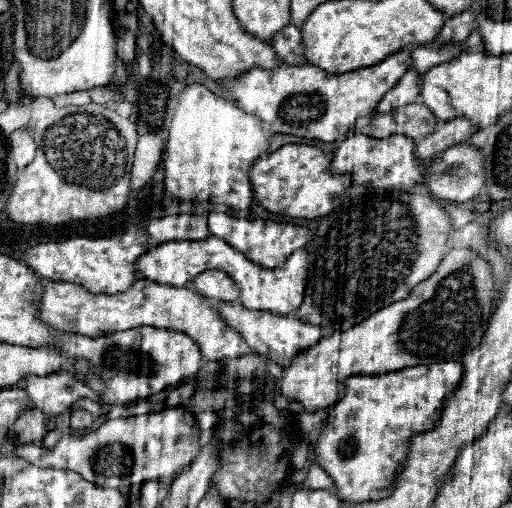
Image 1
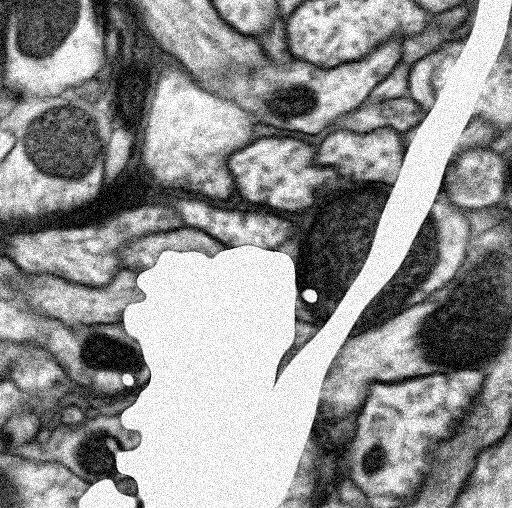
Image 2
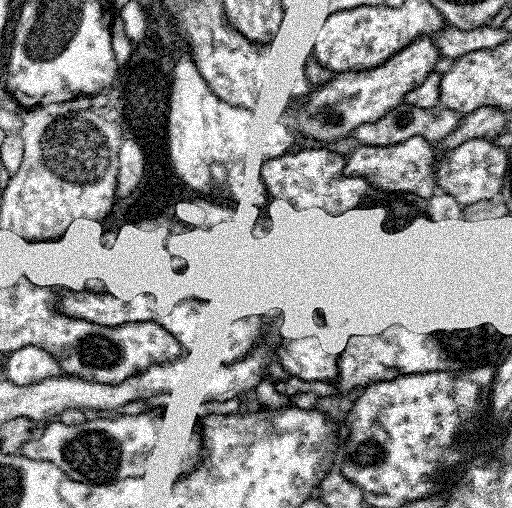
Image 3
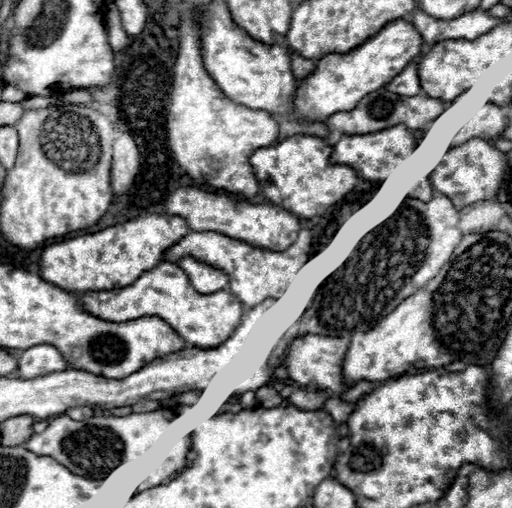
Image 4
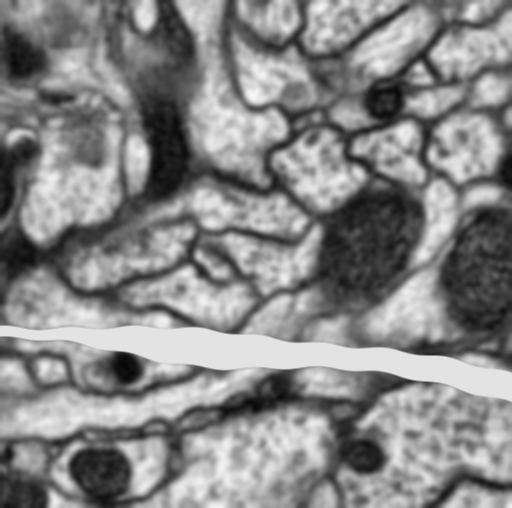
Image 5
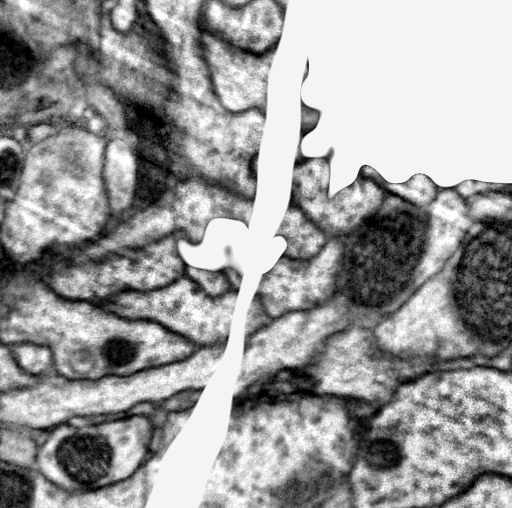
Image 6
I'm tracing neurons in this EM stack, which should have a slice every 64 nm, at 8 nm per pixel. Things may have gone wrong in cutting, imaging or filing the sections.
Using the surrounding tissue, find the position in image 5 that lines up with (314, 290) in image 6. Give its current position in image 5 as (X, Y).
(301, 270)

